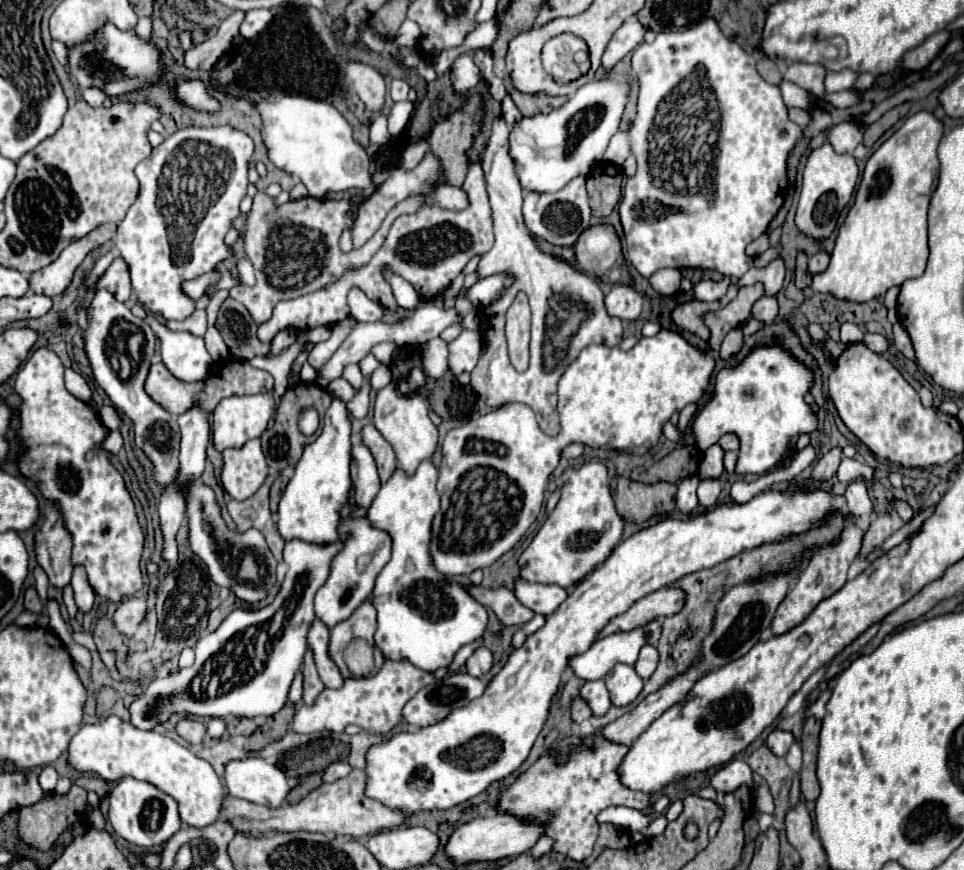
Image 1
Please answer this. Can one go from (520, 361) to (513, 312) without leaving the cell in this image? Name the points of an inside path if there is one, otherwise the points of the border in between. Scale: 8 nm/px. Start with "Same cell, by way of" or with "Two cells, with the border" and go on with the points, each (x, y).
Same cell, by way of (514, 338)

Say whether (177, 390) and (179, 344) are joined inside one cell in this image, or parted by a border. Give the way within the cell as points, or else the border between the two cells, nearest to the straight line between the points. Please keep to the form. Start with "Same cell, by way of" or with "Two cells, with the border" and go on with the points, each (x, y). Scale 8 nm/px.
Two cells, with the border (159, 360), (176, 379), (184, 381), (184, 383), (203, 381), (210, 374), (214, 363)

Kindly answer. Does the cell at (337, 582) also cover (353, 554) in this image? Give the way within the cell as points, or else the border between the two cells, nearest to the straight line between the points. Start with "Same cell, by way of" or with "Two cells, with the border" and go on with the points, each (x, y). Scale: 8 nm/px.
Same cell, by way of (344, 568)

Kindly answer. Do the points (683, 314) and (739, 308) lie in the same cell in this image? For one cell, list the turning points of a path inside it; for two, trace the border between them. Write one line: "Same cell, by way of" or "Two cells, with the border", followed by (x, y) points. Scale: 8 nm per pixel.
Two cells, with the border (707, 341), (710, 338), (710, 330), (705, 324), (706, 313), (716, 312), (726, 307), (730, 301), (737, 297), (738, 289)

